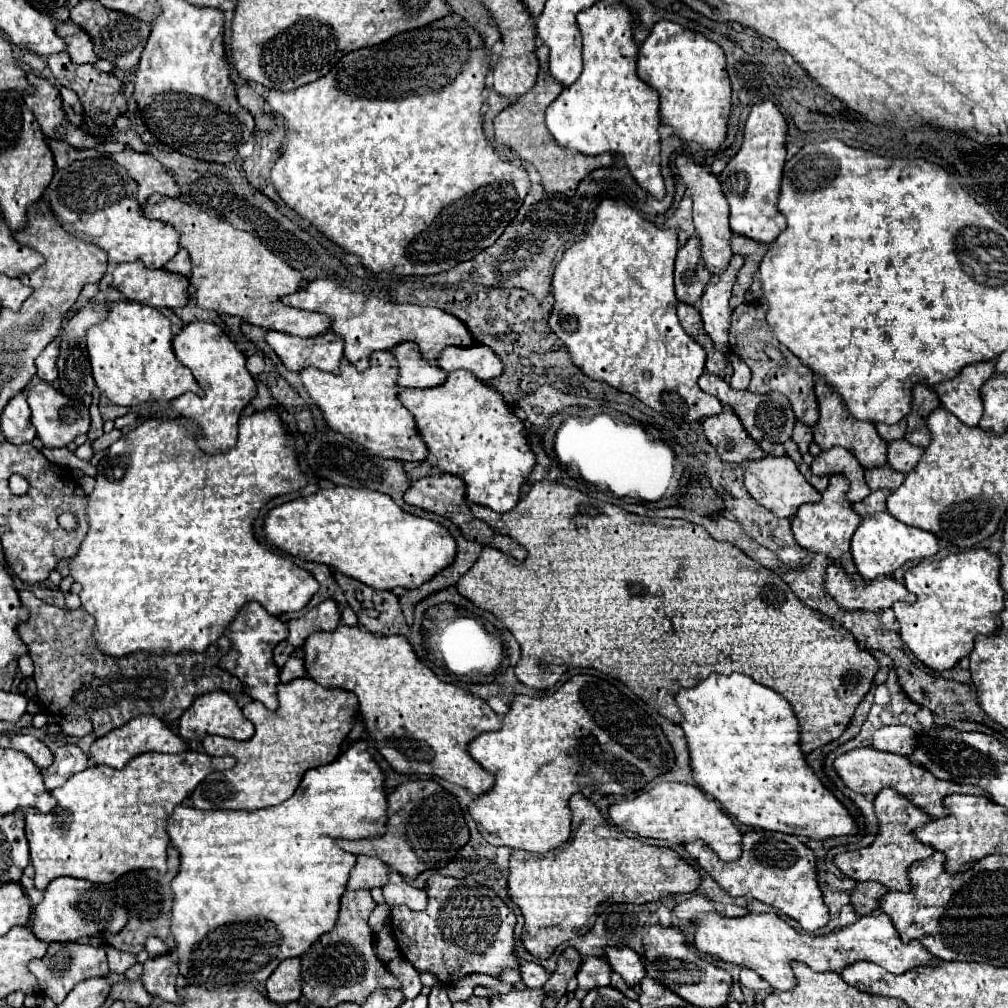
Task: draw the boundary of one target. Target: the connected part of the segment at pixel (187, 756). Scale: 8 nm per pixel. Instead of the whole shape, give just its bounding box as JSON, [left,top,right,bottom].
[26,751,234,891]

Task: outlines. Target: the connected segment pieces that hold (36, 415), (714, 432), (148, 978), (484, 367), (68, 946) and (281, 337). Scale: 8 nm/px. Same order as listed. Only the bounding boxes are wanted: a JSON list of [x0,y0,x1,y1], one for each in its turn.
[[28,381,90,447],[704,405,766,463],[142,953,182,1003],[436,345,504,383],[30,943,108,1005],[266,331,344,373]]

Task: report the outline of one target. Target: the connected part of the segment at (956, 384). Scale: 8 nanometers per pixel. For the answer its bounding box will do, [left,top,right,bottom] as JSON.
[934,361,994,427]

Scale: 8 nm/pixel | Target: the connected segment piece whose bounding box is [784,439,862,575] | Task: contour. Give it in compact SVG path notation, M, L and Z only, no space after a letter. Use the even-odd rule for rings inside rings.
M790 439L784 443L786 447L786 455L790 455L794 459L794 463L798 465L800 473L808 479L808 483L812 487L816 487L820 493L822 493L822 501L818 503L806 503L798 509L798 513L794 515L792 519L792 533L798 541L798 545L802 545L804 549L812 551L812 553L824 553L828 557L832 557L836 563L840 563L846 573L856 573L856 567L854 567L854 561L852 561L852 555L850 555L850 539L854 535L854 531L858 529L862 517L852 509L852 503L846 499L846 491L850 487L848 479L844 475L832 475L830 477L830 485L828 485L828 477L818 477L810 471L810 467L802 461L802 455L798 451L798 445Z

